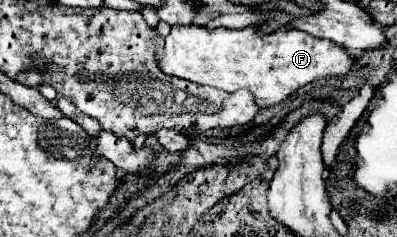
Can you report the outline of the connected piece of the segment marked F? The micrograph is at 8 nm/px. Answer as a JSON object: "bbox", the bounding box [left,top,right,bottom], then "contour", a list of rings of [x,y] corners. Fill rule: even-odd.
{"bbox":[159,27,353,107],"contour":[[[173,27],[165,37],[165,53],[159,57],[159,67],[165,75],[227,93],[249,89],[259,107],[273,107],[317,79],[345,77],[353,63],[353,57],[337,43],[317,39],[293,27],[281,27],[271,35],[259,35],[255,27],[211,31],[205,27]]]}

